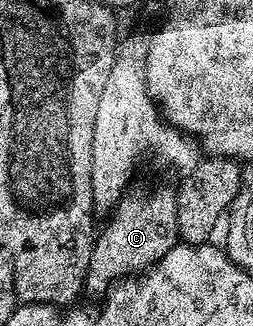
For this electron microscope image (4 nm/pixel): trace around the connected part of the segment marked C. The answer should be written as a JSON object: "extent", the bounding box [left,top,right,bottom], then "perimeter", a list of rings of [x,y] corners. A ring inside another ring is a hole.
{"extent":[85,186,179,291],"perimeter":[[[158,186],[147,194],[134,194],[123,197],[122,201],[114,207],[109,215],[106,227],[97,231],[92,248],[92,256],[88,260],[85,289],[109,291],[110,287],[131,277],[137,276],[156,265],[173,246],[179,245],[178,236],[178,205],[176,204],[177,189],[171,186]]]}

